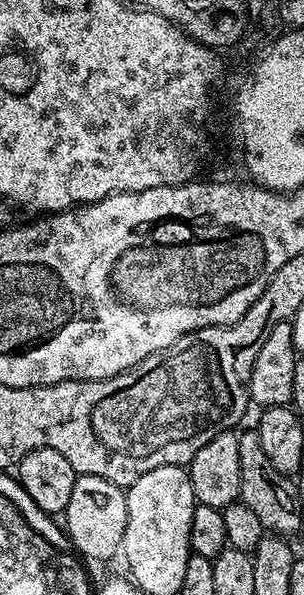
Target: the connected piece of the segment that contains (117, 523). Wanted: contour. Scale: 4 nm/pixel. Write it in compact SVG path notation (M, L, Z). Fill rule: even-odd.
M78 475L73 484L73 493L69 496L66 518L67 534L71 537L72 544L76 546L74 549L84 559L111 558L114 554L118 555L123 548L125 524L129 520L127 491L101 476Z

